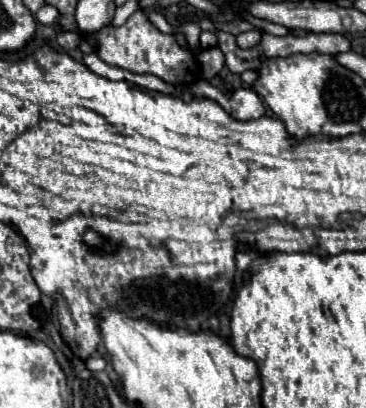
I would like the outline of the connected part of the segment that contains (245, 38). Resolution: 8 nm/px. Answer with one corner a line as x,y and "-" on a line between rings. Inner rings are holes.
245,31
245,33
239,33
237,35
237,45
241,49
249,49
249,47
255,47
257,43
261,41
261,33
259,31

